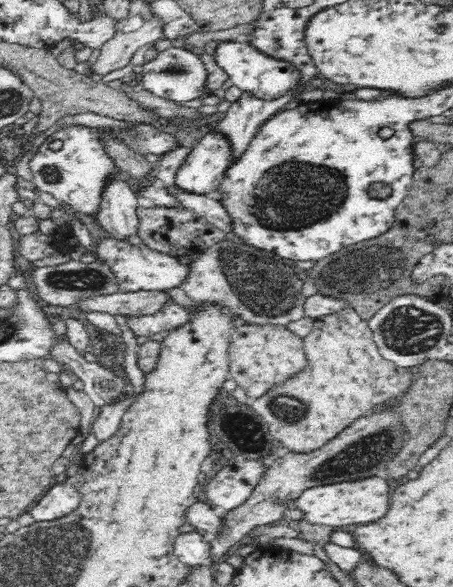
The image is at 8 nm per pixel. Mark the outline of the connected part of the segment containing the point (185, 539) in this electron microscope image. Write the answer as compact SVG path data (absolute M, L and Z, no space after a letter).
M197 530L181 534L175 542L174 554L187 566L208 564L211 556L210 537L199 534Z

